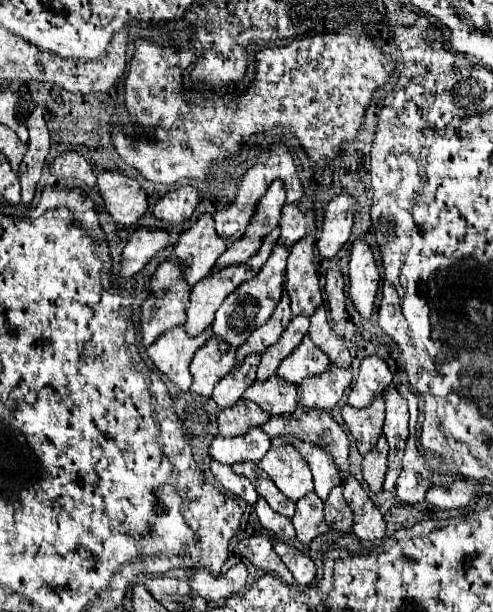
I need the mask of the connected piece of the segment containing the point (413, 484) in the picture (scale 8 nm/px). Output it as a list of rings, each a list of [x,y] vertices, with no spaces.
[[[397,386],[397,392],[407,400],[409,404],[409,438],[407,438],[407,448],[403,456],[403,468],[395,486],[395,494],[399,500],[405,504],[417,504],[425,500],[425,494],[429,490],[429,478],[431,474],[425,468],[425,458],[417,450],[417,440],[415,440],[415,426],[417,426],[417,398],[407,386]]]

